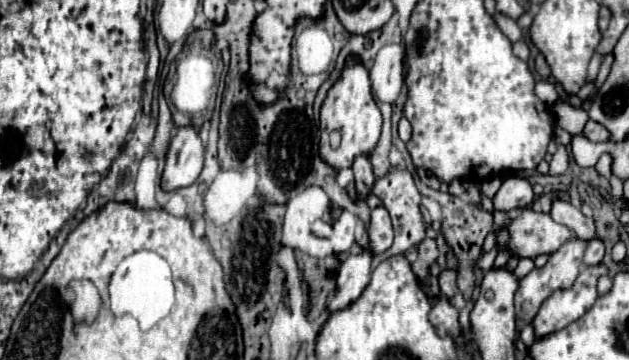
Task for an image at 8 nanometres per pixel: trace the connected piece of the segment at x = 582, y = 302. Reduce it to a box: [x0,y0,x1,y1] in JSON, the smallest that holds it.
[533,263,609,337]

